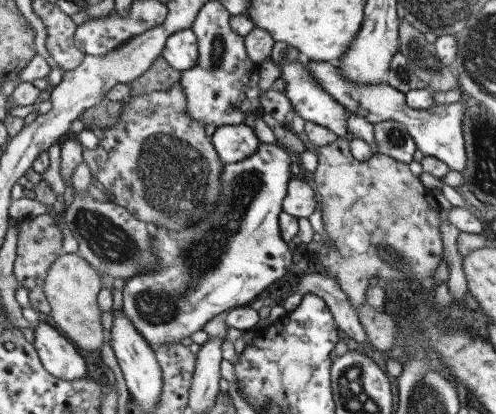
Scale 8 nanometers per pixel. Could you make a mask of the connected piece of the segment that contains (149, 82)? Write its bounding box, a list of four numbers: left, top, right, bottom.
[128,55,181,98]

